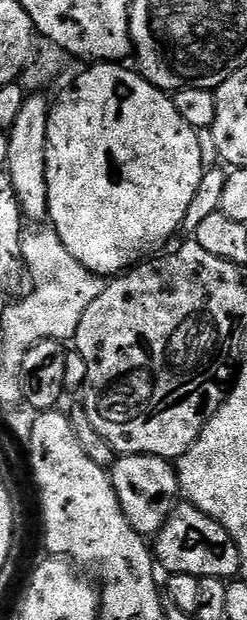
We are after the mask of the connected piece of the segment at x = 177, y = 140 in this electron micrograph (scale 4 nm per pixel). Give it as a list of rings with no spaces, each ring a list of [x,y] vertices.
[[[97,62],[89,68],[73,84],[70,92],[65,92],[61,96],[58,104],[52,105],[49,113],[49,125],[47,126],[47,186],[49,187],[49,219],[52,231],[59,234],[63,246],[75,254],[87,270],[91,270],[96,276],[102,278],[113,278],[118,274],[142,263],[146,258],[152,257],[156,248],[161,248],[173,235],[182,231],[187,210],[191,207],[191,202],[195,199],[195,194],[199,190],[199,182],[203,178],[207,167],[205,152],[201,149],[201,140],[198,129],[187,126],[175,110],[172,99],[161,89],[146,80],[140,71],[132,67],[121,68],[117,62]]]

